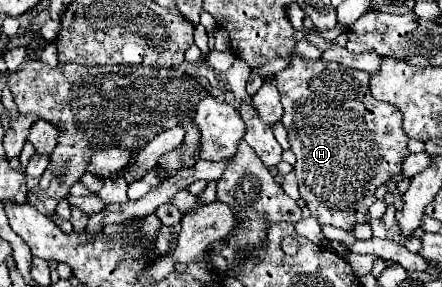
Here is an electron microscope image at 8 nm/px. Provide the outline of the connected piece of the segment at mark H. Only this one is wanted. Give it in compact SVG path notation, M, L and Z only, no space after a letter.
M294 58L288 68L276 74L280 102L284 106L282 124L296 156L294 174L300 196L306 200L310 214L322 226L354 230L358 224L370 224L368 208L376 202L376 188L402 172L408 150L408 134L402 128L402 112L388 102L380 102L370 94L370 74L352 70L336 62Z

